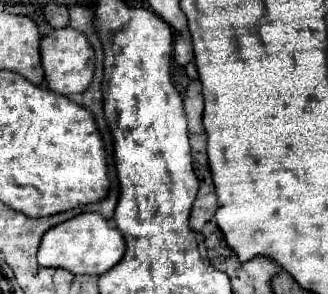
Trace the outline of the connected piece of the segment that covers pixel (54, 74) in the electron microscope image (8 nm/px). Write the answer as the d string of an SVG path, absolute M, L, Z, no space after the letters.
M72 27L54 29L50 35L42 37L42 67L46 73L46 85L52 91L66 97L72 93L84 93L94 77L94 49L82 31Z

